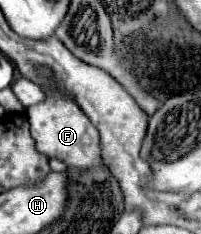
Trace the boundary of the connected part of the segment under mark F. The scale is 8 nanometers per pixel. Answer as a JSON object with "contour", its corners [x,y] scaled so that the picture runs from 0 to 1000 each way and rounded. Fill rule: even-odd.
{"contour":[[[229,397],[229,432],[209,449],[169,449],[139,466],[149,568],[179,603],[179,645],[318,688],[338,714],[378,722],[478,722],[517,714],[498,577],[418,500],[418,483],[368,449],[368,432],[328,432],[328,415],[289,415],[289,397]]]}

